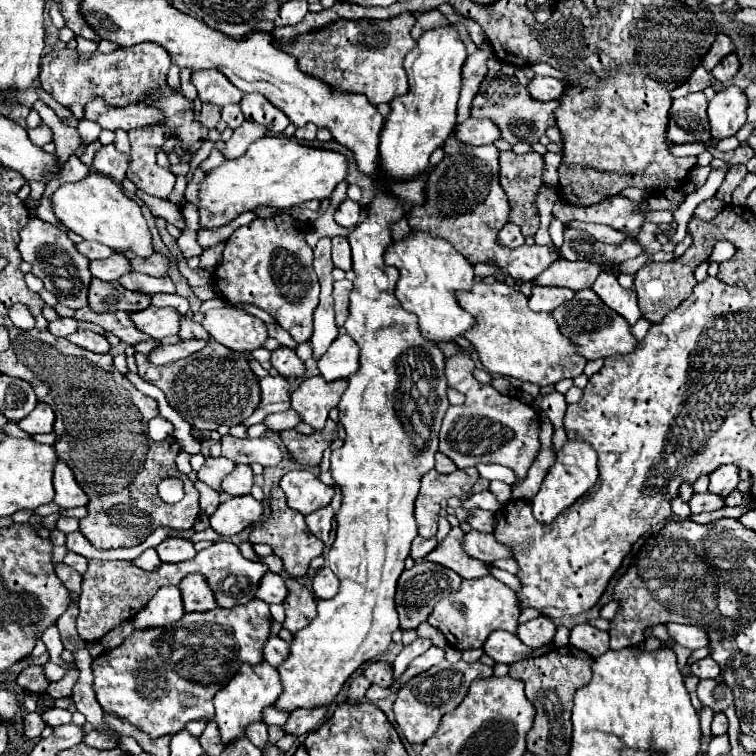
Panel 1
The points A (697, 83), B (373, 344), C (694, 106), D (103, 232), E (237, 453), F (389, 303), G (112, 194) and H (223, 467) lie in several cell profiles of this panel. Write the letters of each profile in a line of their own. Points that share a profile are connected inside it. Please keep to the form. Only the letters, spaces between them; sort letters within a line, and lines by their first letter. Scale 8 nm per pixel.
A
B F
C
D G
E
H

